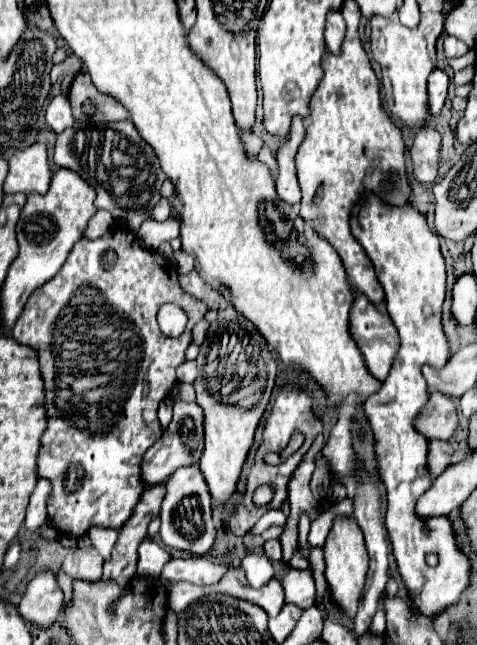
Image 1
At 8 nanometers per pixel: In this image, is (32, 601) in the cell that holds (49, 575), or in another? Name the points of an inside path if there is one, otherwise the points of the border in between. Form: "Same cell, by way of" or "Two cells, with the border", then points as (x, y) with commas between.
Same cell, by way of (39, 588)

